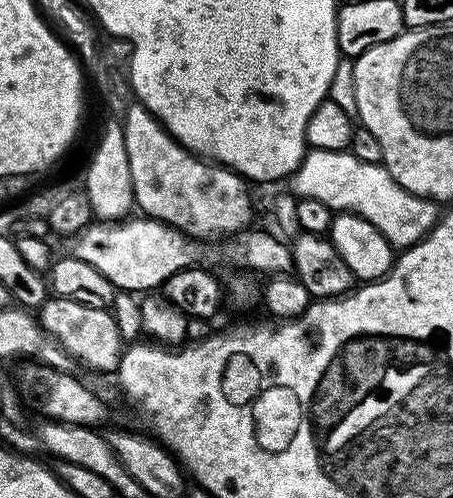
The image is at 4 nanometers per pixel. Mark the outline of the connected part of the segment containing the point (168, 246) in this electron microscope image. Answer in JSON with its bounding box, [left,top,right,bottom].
[69,216,202,292]

